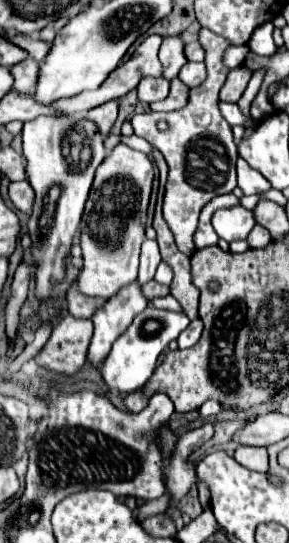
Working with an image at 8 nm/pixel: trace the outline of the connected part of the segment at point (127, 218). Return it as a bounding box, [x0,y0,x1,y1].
[78,144,152,298]

